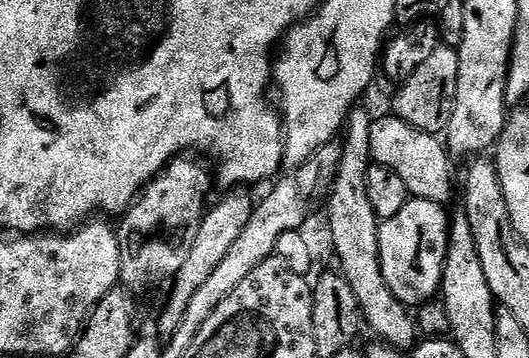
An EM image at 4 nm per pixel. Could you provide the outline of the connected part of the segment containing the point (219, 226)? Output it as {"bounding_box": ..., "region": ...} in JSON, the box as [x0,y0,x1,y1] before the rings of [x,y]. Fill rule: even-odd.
{"bounding_box":[157,187,256,339],"region":[[[234,187],[229,190],[227,197],[222,197],[218,202],[211,204],[202,215],[200,231],[196,231],[196,240],[192,242],[192,251],[188,251],[188,259],[184,259],[184,267],[172,278],[169,286],[170,298],[158,317],[157,332],[163,338],[169,339],[180,327],[180,319],[184,319],[184,311],[188,311],[188,303],[192,303],[192,295],[196,295],[199,287],[204,287],[204,282],[220,267],[224,255],[228,255],[228,247],[233,247],[236,239],[240,239],[240,231],[248,227],[248,219],[252,219],[256,197],[253,197],[251,190],[246,187]]]}

